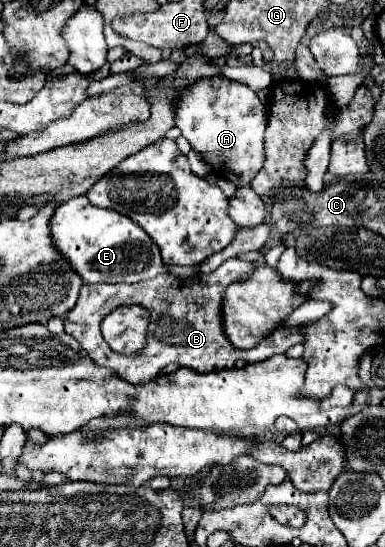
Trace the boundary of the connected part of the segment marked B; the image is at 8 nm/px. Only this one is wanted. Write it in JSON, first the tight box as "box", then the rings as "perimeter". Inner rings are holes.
{"box":[64,258,302,384],"perimeter":[[[238,258],[226,260],[222,266],[218,266],[210,274],[198,274],[193,280],[181,279],[169,273],[158,275],[152,280],[141,281],[138,284],[98,284],[98,286],[82,286],[76,306],[66,314],[64,318],[64,330],[78,340],[78,344],[94,358],[98,366],[106,366],[116,370],[122,378],[126,378],[132,384],[148,382],[150,378],[158,376],[158,370],[166,364],[178,364],[194,368],[196,372],[212,372],[218,368],[232,368],[236,360],[246,362],[260,362],[274,354],[283,354],[302,340],[300,330],[297,327],[277,329],[268,339],[260,342],[256,348],[250,350],[238,350],[230,346],[222,334],[220,328],[220,302],[222,302],[222,290],[232,282],[238,280],[252,270],[252,262],[244,262]],[[120,306],[142,306],[150,312],[152,324],[150,334],[158,336],[158,344],[146,344],[138,354],[122,356],[114,350],[110,350],[108,344],[98,344],[100,340],[100,322],[104,316],[108,316],[112,310]]]}

